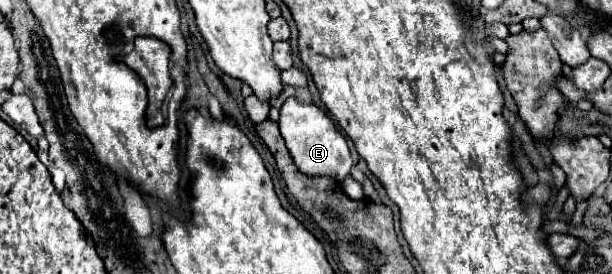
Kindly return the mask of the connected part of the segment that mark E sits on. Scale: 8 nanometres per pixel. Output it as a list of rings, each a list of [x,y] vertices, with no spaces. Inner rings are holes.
[[[288,98],[280,108],[280,132],[286,140],[286,148],[306,176],[326,176],[342,182],[352,168],[352,157],[344,136],[334,128],[334,122],[312,104],[298,104],[294,98]]]

